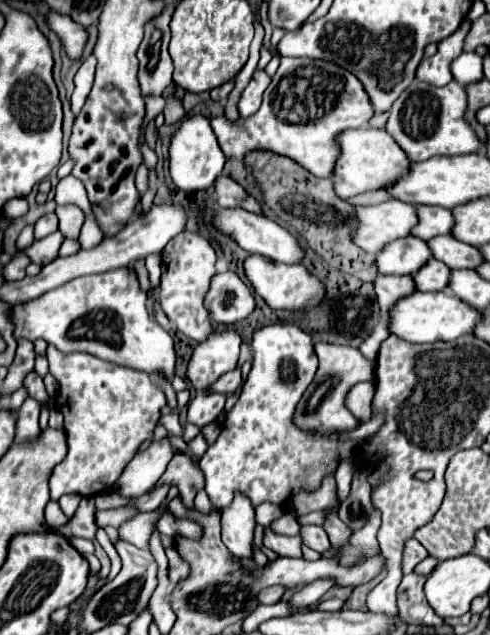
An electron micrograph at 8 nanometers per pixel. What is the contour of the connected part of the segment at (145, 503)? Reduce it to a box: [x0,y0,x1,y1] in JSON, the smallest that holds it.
[135,484,169,512]

